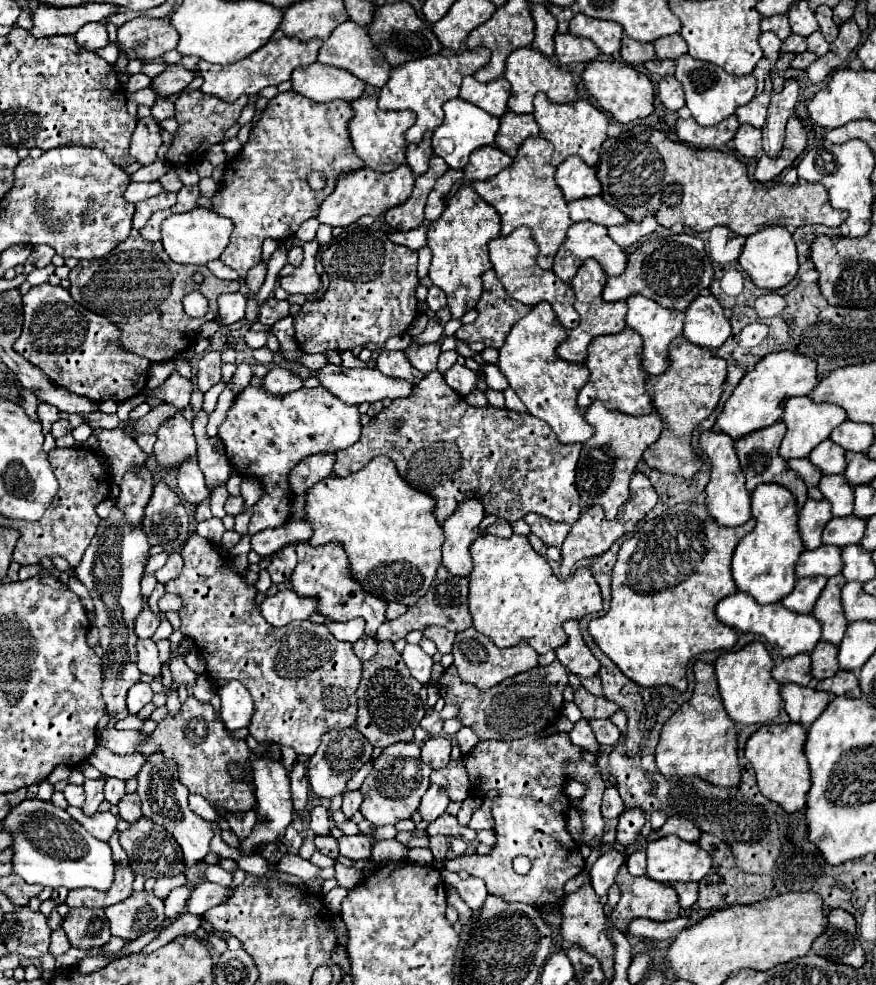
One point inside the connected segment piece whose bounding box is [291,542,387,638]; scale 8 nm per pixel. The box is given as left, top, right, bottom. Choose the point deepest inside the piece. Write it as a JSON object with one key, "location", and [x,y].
{"location":[324,573]}

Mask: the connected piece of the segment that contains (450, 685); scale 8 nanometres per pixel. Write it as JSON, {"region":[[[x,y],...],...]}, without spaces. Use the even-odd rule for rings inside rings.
{"region":[[[557,660],[551,662],[549,666],[537,666],[531,668],[529,672],[517,674],[515,678],[503,680],[501,684],[485,690],[485,694],[477,690],[473,684],[463,682],[457,676],[455,666],[449,666],[439,678],[441,698],[461,708],[457,718],[463,722],[463,726],[469,726],[481,740],[515,740],[525,734],[545,730],[547,724],[555,722],[561,716],[563,690],[567,684],[569,684],[567,668]]]}

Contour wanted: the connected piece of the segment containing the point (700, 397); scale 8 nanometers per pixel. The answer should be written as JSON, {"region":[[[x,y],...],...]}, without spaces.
{"region":[[[677,336],[671,342],[669,358],[671,368],[665,374],[651,376],[647,382],[647,392],[651,394],[653,406],[663,418],[665,428],[661,438],[645,450],[643,460],[649,468],[655,468],[659,472],[691,478],[703,466],[701,458],[693,452],[691,446],[693,430],[715,410],[723,392],[723,382],[727,378],[727,366],[723,358],[713,356],[707,348],[691,344],[685,336]]]}

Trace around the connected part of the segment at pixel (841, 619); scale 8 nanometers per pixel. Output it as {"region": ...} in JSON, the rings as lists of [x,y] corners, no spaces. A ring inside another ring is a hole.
{"region":[[[837,574],[833,578],[829,578],[825,590],[821,592],[813,616],[821,622],[823,626],[823,640],[825,642],[833,642],[839,644],[849,622],[843,614],[843,606],[841,606],[841,588],[845,584],[843,574]]]}

